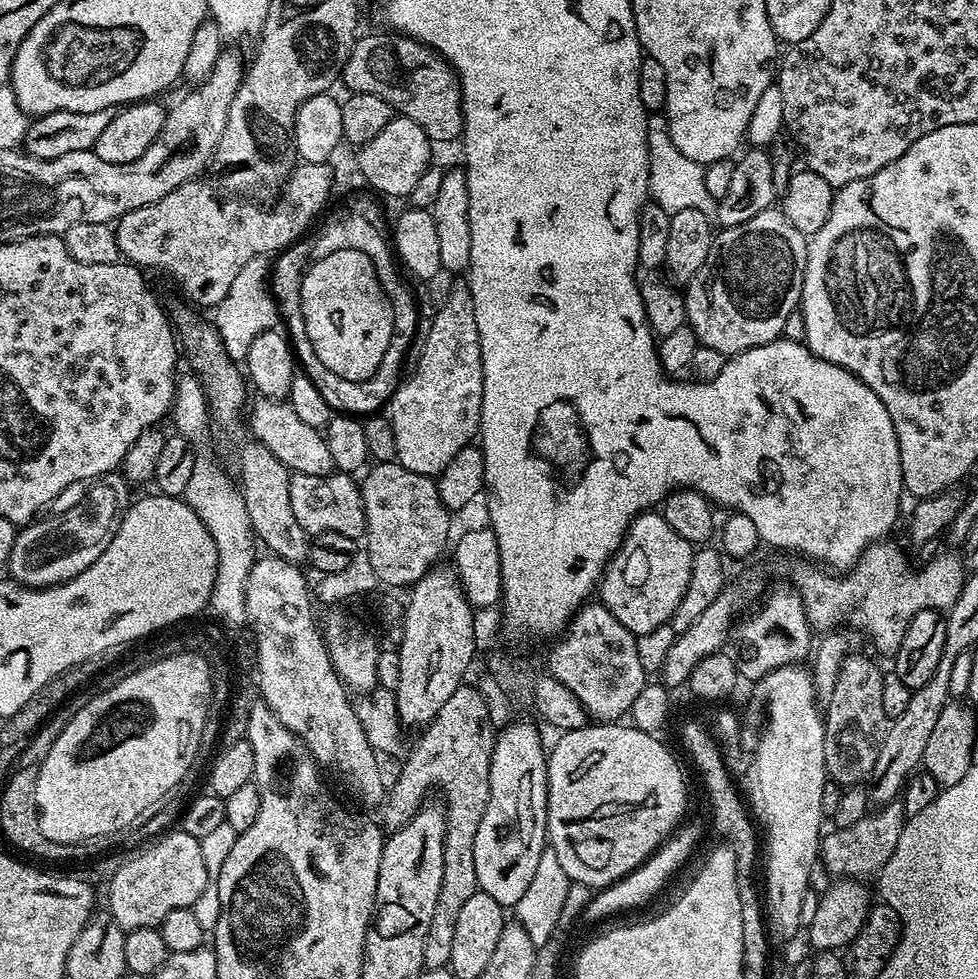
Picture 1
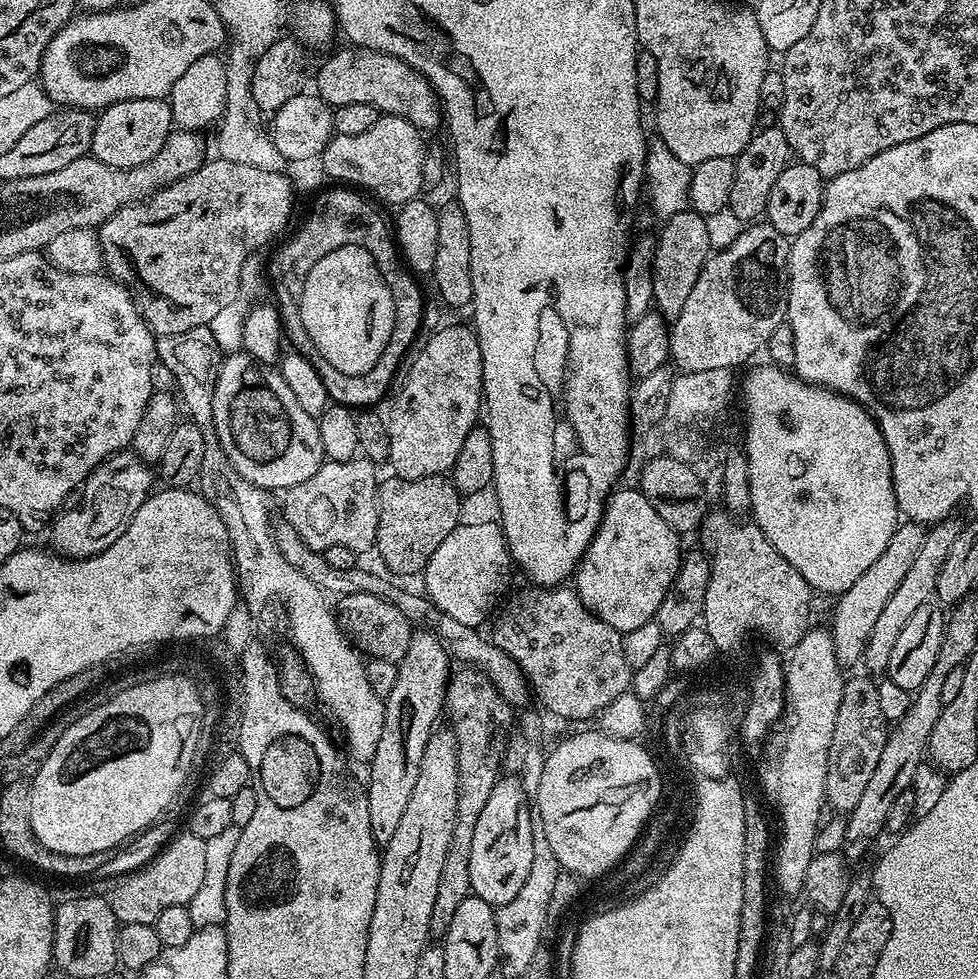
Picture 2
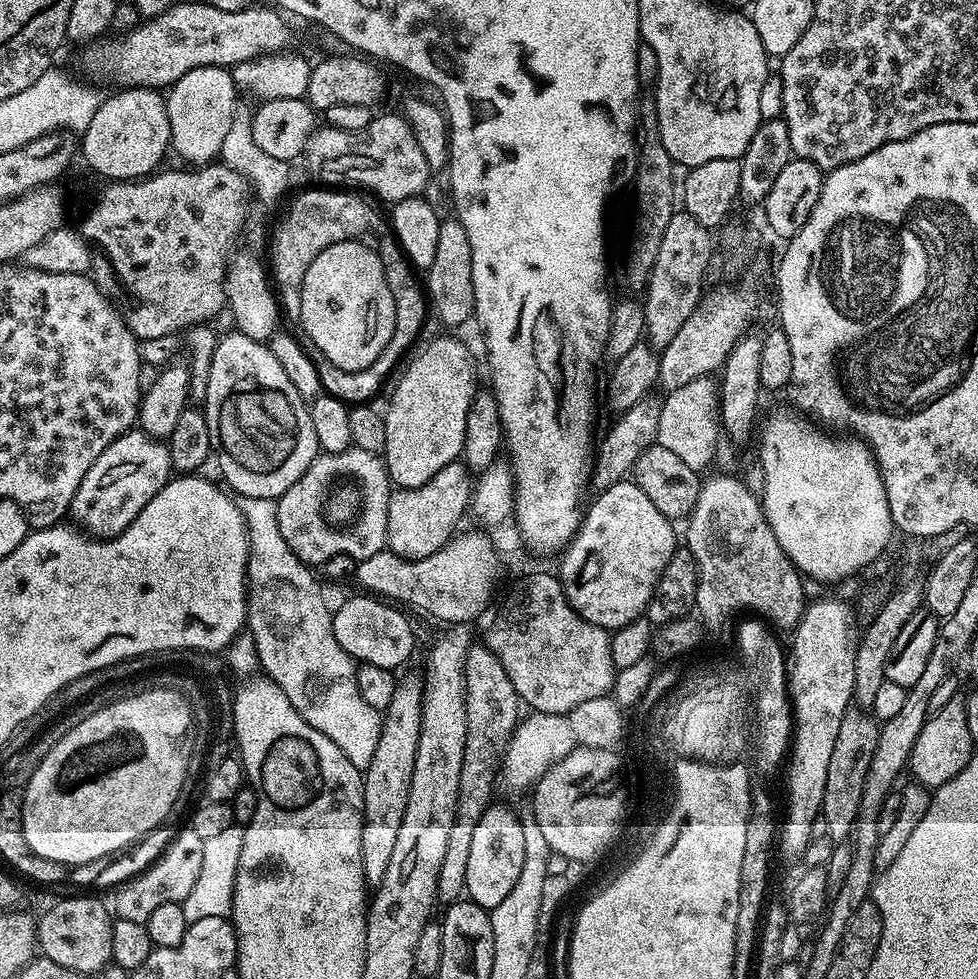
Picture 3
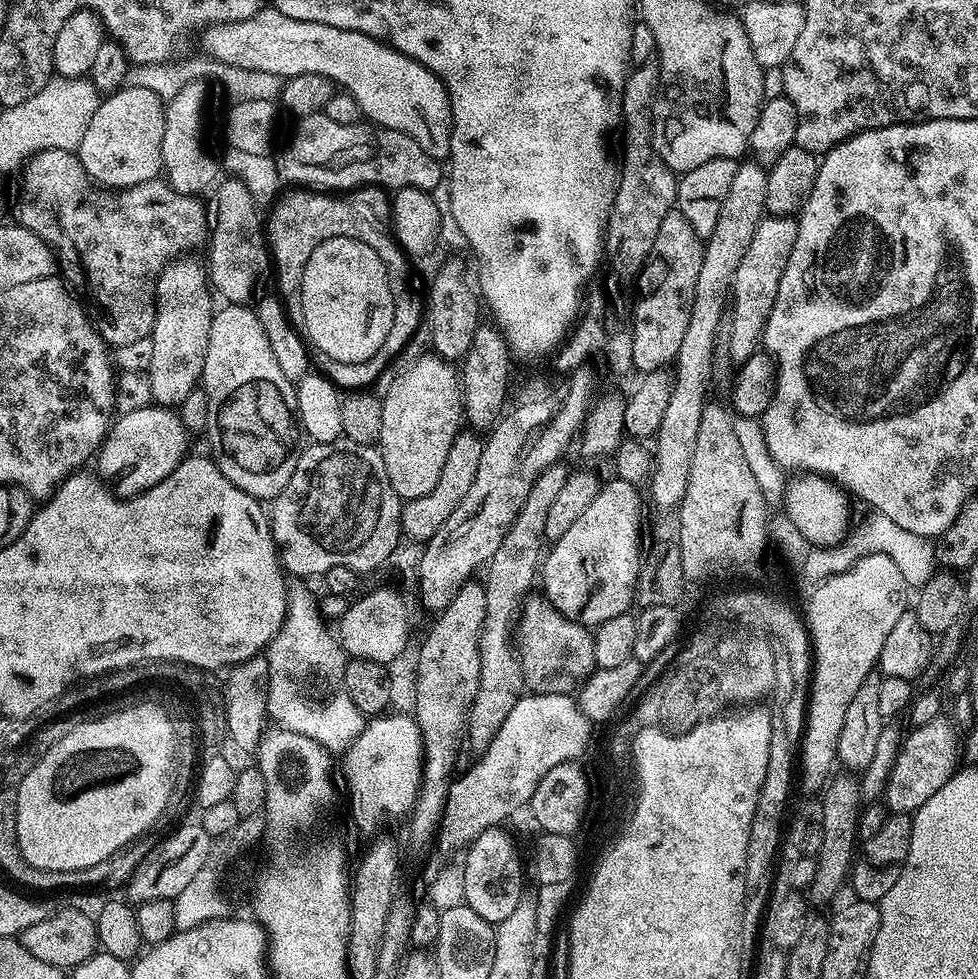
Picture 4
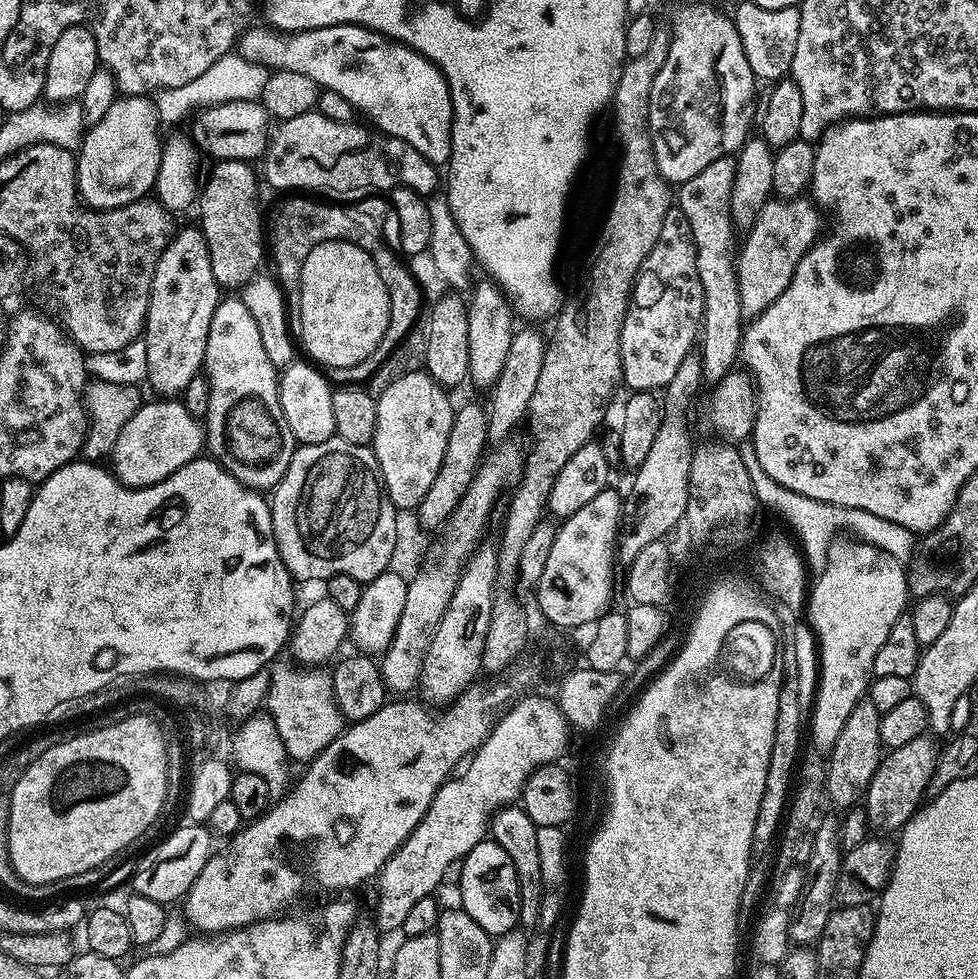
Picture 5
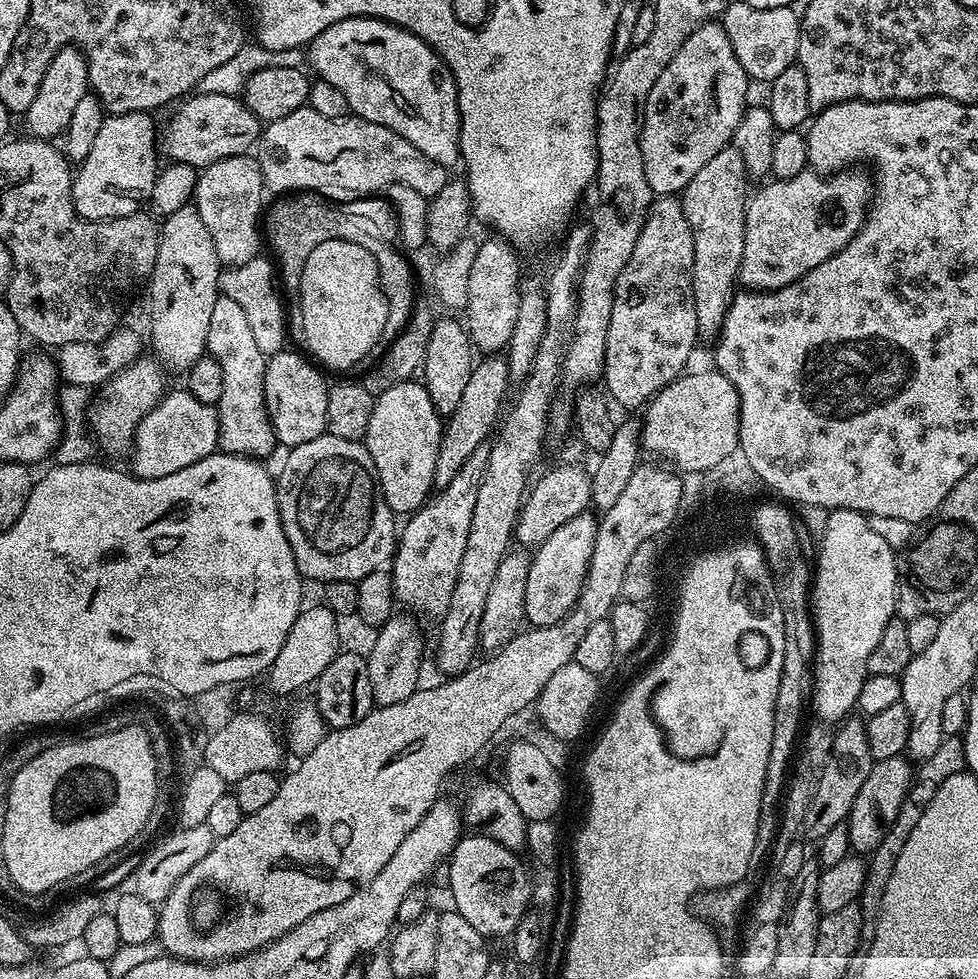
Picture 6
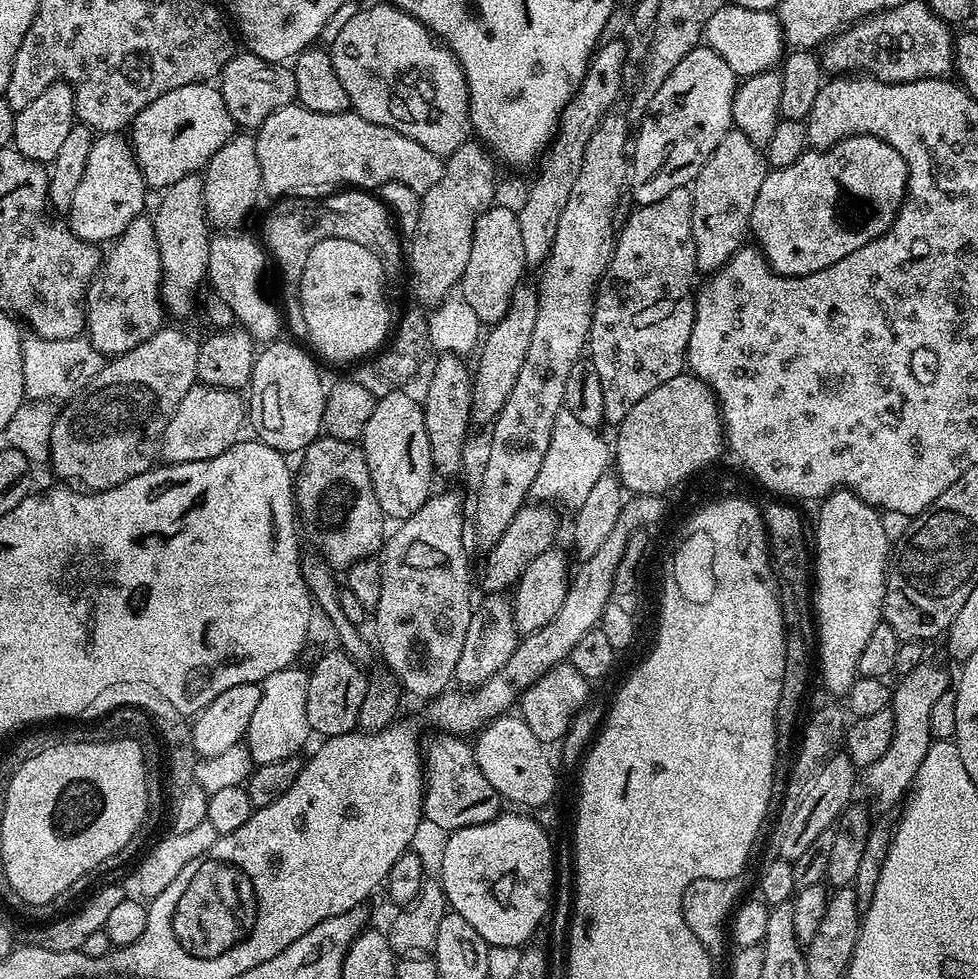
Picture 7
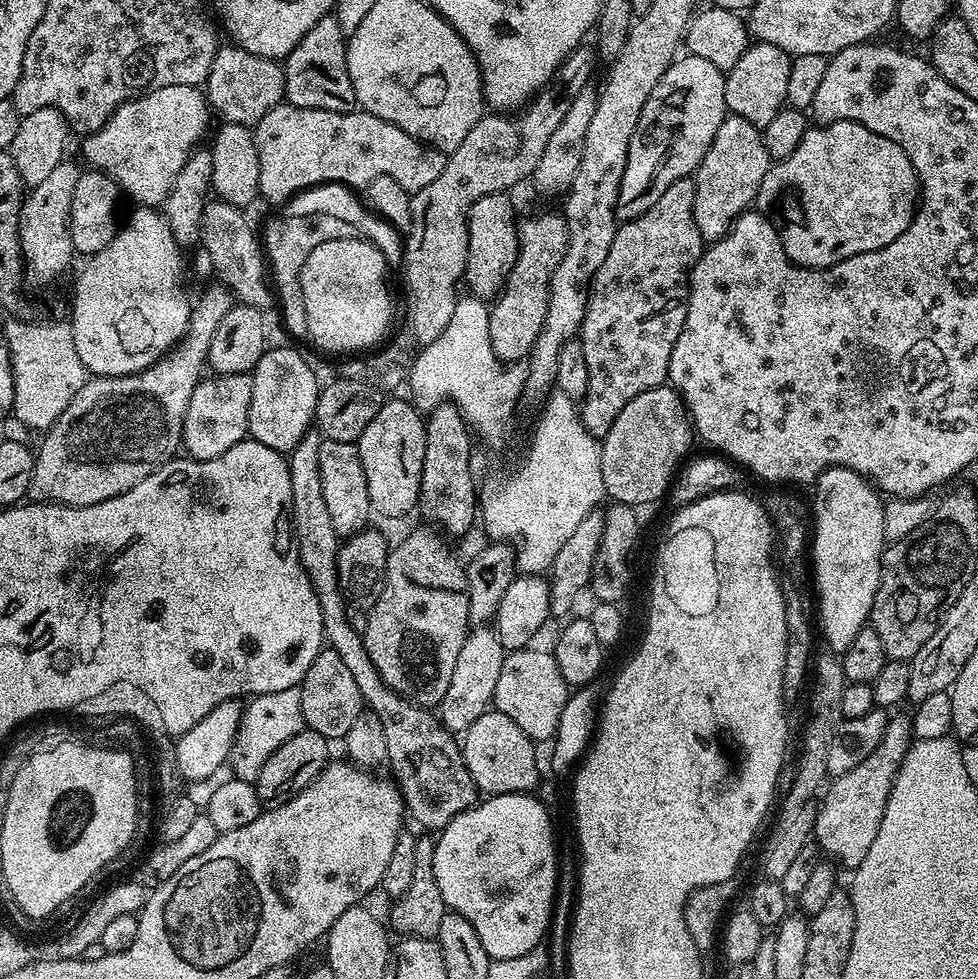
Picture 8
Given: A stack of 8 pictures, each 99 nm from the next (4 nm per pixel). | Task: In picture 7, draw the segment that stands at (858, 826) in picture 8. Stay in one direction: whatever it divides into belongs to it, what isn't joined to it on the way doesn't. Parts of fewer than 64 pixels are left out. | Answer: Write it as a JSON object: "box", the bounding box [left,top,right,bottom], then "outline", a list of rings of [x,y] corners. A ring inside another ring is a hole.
{"box":[862,662,950,810],"outline":[[[925,662],[919,664],[914,671],[900,678],[900,685],[892,688],[891,710],[894,714],[894,738],[890,738],[890,746],[878,762],[874,762],[863,773],[862,784],[876,795],[878,803],[888,810],[891,804],[899,805],[912,787],[912,781],[918,774],[918,766],[922,766],[922,758],[930,750],[934,742],[930,728],[930,710],[934,702],[950,688],[948,676],[936,664]]]}

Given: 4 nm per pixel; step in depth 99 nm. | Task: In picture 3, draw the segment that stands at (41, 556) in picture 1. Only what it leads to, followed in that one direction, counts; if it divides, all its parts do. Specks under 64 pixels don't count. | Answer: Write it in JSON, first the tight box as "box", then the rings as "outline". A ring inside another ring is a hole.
{"box":[71,430,173,537],"outline":[[[129,430],[110,442],[110,446],[98,454],[98,462],[86,470],[86,478],[82,478],[82,486],[78,486],[72,499],[71,515],[76,515],[81,520],[79,523],[85,529],[90,528],[88,530],[95,537],[117,536],[142,514],[146,502],[165,488],[173,476],[167,443],[146,431]]]}

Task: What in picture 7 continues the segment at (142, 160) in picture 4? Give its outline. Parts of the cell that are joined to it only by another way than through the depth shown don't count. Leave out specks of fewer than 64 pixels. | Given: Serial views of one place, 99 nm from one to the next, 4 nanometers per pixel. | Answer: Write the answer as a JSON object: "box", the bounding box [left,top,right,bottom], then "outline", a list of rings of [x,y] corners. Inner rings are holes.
{"box":[66,132,146,234],"outline":[[[119,132],[97,135],[90,146],[90,159],[86,162],[82,182],[66,213],[66,223],[77,234],[122,233],[134,217],[145,211],[144,192],[146,193],[144,175],[132,152],[129,137]]]}

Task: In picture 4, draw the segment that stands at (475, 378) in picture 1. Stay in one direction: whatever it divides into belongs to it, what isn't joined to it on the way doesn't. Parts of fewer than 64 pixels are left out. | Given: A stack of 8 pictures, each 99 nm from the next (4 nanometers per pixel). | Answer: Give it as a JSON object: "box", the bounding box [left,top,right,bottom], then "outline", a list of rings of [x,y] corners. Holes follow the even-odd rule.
{"box":[378,354,464,502],"outline":[[[427,354],[418,358],[408,370],[394,378],[383,402],[382,434],[378,447],[380,457],[384,459],[386,474],[390,478],[390,486],[394,486],[401,501],[407,502],[414,498],[422,498],[422,494],[430,494],[430,490],[438,486],[442,478],[442,462],[446,462],[446,454],[450,454],[450,446],[454,438],[462,431],[464,405],[461,373],[455,363],[435,354]]]}

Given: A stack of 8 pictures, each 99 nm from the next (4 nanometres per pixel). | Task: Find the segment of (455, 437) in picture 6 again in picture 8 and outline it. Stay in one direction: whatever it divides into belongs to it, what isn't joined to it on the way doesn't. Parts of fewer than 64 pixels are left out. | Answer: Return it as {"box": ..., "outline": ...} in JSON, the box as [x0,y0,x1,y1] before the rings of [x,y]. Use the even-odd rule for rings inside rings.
{"box":[488,212,568,362],"outline":[[[540,212],[537,216],[528,216],[519,221],[518,231],[520,245],[518,258],[506,278],[500,295],[491,301],[488,317],[490,318],[490,344],[494,346],[494,354],[505,362],[520,362],[531,353],[534,342],[546,322],[546,310],[550,302],[550,280],[554,278],[554,270],[558,270],[558,262],[562,262],[562,254],[566,254],[568,245],[568,223],[563,215],[556,212]]]}

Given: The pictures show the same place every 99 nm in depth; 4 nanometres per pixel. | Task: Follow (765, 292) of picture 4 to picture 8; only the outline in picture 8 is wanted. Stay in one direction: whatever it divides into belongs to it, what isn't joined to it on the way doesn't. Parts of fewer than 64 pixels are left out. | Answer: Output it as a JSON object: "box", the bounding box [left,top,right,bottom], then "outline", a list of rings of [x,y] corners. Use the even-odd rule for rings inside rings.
{"box":[758,120,920,268],"outline":[[[834,120],[821,123],[821,125],[821,128],[809,127],[802,142],[798,142],[798,150],[794,150],[794,154],[790,154],[784,160],[777,160],[771,165],[766,176],[762,178],[758,197],[760,204],[762,202],[770,211],[776,212],[777,218],[780,219],[778,231],[782,246],[792,262],[799,264],[802,268],[831,268],[833,264],[842,262],[846,258],[854,258],[854,254],[866,254],[874,250],[882,250],[882,246],[890,246],[890,242],[898,239],[910,226],[918,207],[920,194],[920,181],[917,179],[916,170],[911,164],[910,158],[898,145],[890,142],[890,138],[886,138],[882,134],[874,134],[874,130],[866,130],[866,126],[849,120]]]}

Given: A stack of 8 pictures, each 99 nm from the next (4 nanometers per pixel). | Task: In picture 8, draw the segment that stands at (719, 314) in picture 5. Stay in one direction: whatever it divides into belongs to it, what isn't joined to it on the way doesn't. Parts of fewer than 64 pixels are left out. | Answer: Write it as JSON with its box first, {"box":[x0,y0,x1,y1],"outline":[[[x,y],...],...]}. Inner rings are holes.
{"box":[694,115,771,243],"outline":[[[725,115],[722,125],[718,126],[714,142],[694,173],[694,218],[705,243],[715,243],[724,237],[737,217],[747,211],[752,202],[755,203],[762,178],[771,165],[761,129],[741,116]]]}

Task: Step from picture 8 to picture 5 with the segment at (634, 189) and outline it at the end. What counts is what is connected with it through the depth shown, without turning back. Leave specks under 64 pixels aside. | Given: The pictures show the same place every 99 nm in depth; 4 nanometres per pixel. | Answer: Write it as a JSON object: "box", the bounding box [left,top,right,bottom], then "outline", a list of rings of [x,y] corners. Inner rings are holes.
{"box":[648,4,758,185],"outline":[[[684,4],[673,14],[666,62],[662,62],[658,78],[654,78],[648,119],[654,158],[669,185],[684,184],[710,163],[740,151],[745,140],[749,139],[751,132],[748,131],[754,128],[754,117],[758,112],[756,87],[756,75],[750,70],[750,62],[746,62],[742,38],[738,38],[735,19],[729,13],[727,16],[708,4]]]}

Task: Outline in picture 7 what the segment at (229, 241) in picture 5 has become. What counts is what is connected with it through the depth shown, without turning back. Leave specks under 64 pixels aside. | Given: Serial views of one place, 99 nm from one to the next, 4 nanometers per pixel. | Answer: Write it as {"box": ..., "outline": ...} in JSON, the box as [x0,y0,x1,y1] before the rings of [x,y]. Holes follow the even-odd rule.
{"box":[202,134,262,230],"outline":[[[237,134],[230,137],[226,146],[222,146],[222,150],[210,158],[210,162],[202,169],[202,175],[204,208],[208,211],[211,227],[216,230],[239,229],[239,224],[251,214],[256,199],[262,196],[255,135]]]}

